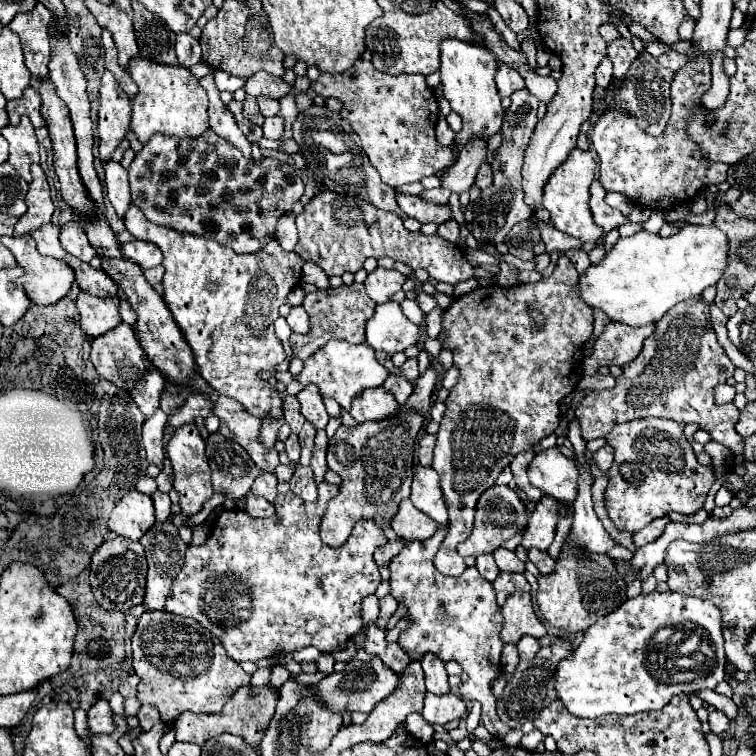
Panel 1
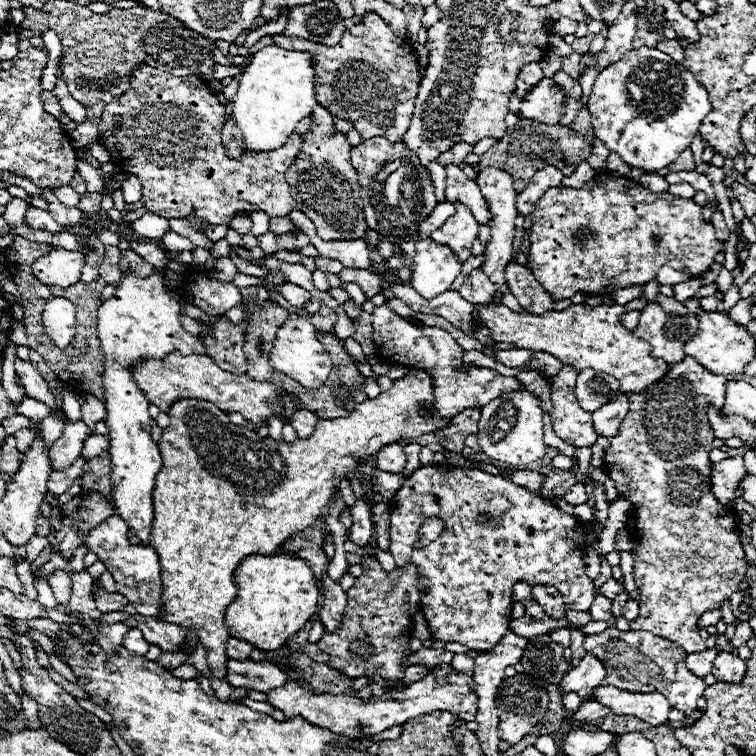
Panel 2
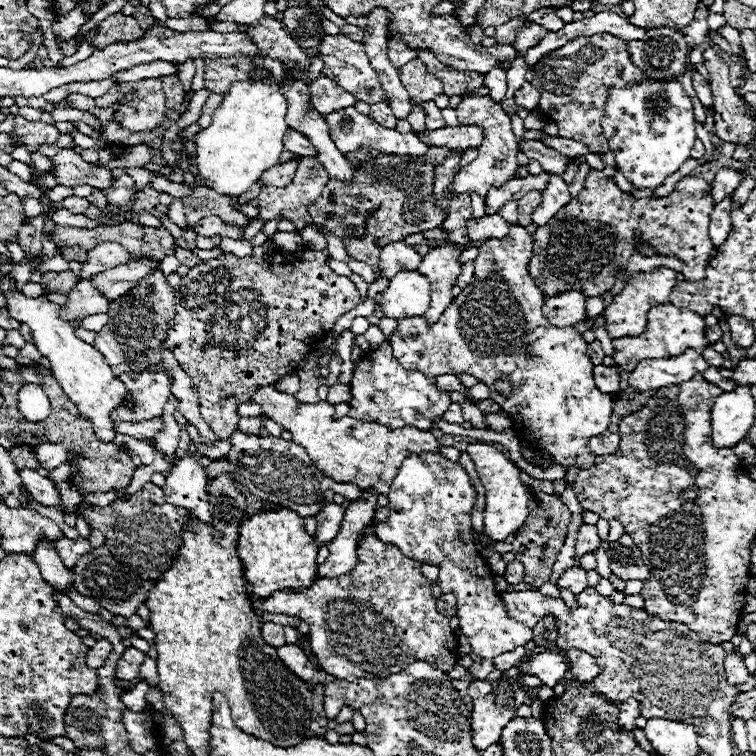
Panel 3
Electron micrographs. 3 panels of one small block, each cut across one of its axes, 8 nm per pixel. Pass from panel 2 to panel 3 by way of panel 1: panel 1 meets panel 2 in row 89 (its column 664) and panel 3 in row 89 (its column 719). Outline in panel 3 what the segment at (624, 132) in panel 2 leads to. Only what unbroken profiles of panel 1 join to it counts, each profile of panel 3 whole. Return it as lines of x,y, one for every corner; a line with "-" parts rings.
644,78
640,82
624,86
624,88
610,88
600,124
602,124
604,136
608,138
610,152
616,158
616,168
636,188
658,188
666,176
674,174
684,164
684,160
690,158
690,150
696,140
694,106
692,106
690,96
682,90
680,80

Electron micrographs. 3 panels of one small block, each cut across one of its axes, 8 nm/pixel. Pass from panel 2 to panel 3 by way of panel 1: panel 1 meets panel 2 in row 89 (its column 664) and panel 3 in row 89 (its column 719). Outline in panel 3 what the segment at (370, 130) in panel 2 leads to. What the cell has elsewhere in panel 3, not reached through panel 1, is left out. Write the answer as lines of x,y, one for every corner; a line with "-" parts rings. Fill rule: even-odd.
346,34
324,35
319,50
318,56
324,60
324,68
322,68
324,76
332,78
340,88
350,92
360,102
366,102
366,104
386,102
390,106
390,100
388,100
382,84
378,82
378,76
376,76
374,68
370,66
364,44
350,40
-
418,58
406,62
398,70
398,74
400,74
402,86
406,88
414,104
434,100
438,94
442,94
442,82
434,74
430,74

